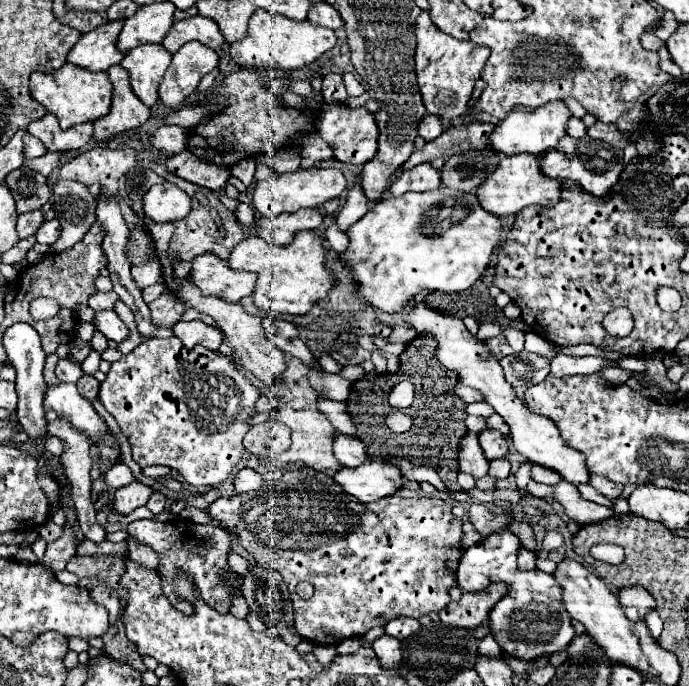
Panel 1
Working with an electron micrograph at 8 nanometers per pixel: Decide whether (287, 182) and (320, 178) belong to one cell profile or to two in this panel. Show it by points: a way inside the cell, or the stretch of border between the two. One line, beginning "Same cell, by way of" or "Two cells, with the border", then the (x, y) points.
Same cell, by way of (296, 194)

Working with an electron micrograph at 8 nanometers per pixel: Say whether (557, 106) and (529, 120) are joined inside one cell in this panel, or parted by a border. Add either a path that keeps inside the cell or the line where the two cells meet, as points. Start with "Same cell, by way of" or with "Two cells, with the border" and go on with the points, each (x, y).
Same cell, by way of (550, 124)

